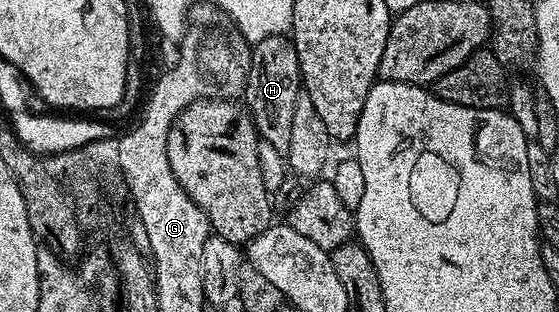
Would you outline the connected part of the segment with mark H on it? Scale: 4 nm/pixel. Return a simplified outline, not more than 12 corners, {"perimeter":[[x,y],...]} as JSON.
{"perimeter":[[293,37],[256,42],[244,102],[259,139],[289,148],[302,73]]}

